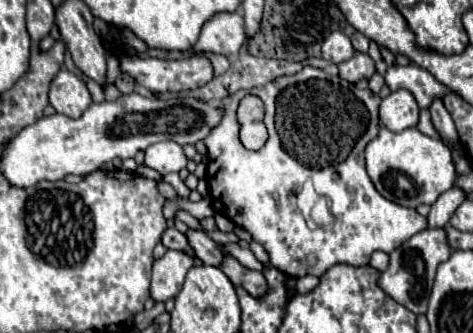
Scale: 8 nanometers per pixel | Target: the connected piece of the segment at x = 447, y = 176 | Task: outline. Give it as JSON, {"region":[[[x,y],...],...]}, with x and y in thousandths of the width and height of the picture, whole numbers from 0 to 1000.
{"region":[[[803,381],[799,411],[774,441],[774,514],[799,580],[850,622],[884,622],[892,610],[913,616],[926,586],[960,562],[964,544],[951,441],[934,417],[888,399],[879,381],[846,399]]]}

